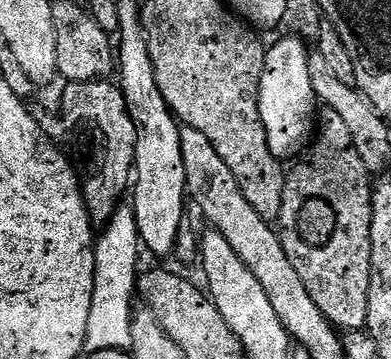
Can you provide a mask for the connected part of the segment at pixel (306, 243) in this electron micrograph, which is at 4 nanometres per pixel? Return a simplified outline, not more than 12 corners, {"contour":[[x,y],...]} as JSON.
{"contour":[[321,112],[276,227],[316,309],[362,329],[372,179]]}

